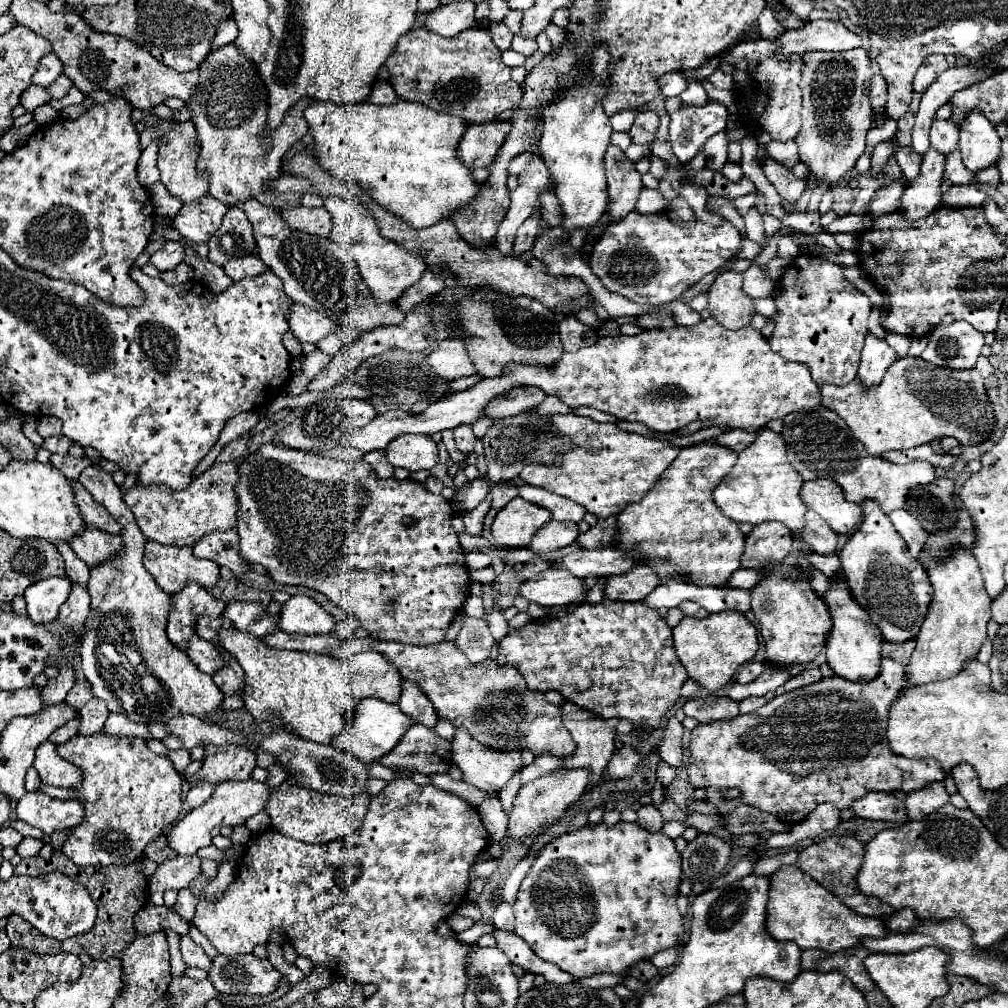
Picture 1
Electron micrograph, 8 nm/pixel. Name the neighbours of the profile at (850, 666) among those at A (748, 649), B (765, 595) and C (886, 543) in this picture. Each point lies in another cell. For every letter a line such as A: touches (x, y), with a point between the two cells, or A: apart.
A: apart
B: touches (830, 620)
C: touches (864, 609)

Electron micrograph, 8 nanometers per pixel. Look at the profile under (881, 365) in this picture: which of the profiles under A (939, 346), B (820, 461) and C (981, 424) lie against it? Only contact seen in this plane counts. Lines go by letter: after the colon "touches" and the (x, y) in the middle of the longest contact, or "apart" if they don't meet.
A: apart
B: apart
C: touches (879, 382)

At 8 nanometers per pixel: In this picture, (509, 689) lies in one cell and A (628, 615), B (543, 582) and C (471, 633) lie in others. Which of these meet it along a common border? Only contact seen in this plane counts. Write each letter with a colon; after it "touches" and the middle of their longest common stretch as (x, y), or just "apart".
A: touches (520, 674)
B: apart
C: touches (466, 655)

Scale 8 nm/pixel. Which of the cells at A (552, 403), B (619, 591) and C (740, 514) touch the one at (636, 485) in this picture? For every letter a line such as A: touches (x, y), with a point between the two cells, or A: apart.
A: touches (559, 412)
B: apart
C: apart

